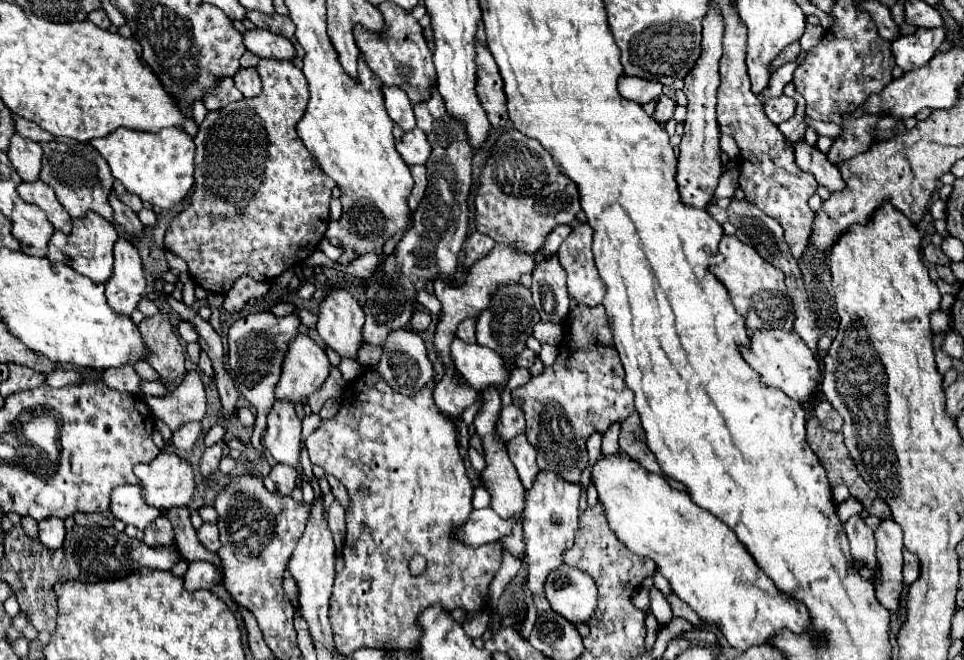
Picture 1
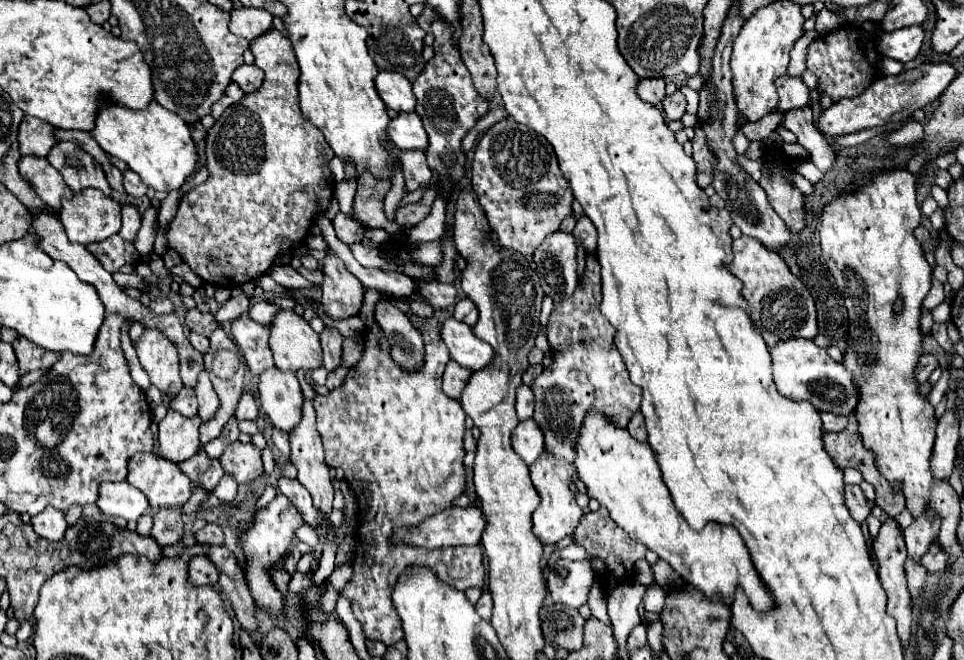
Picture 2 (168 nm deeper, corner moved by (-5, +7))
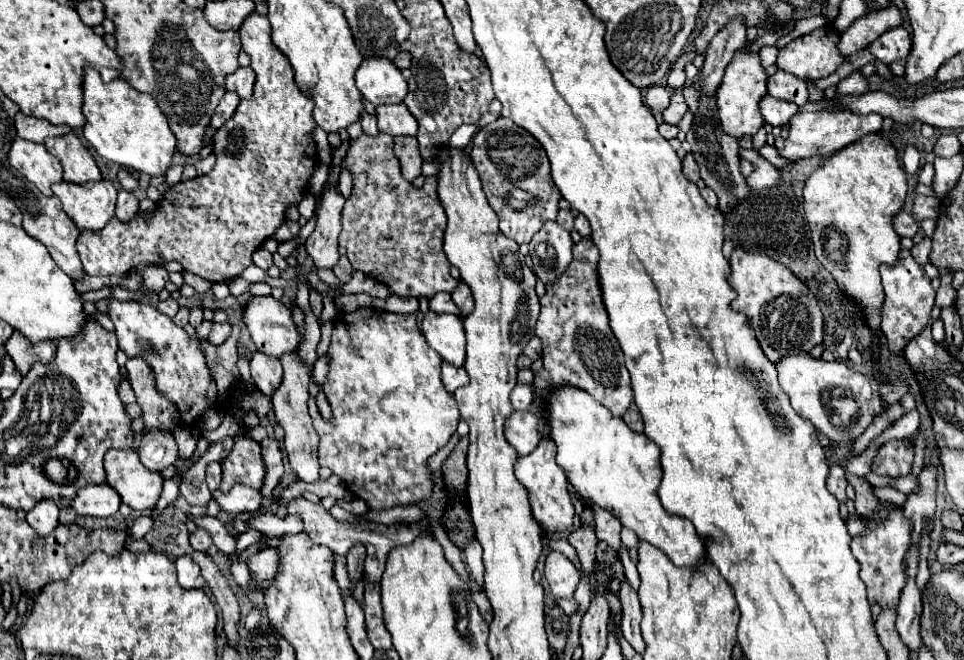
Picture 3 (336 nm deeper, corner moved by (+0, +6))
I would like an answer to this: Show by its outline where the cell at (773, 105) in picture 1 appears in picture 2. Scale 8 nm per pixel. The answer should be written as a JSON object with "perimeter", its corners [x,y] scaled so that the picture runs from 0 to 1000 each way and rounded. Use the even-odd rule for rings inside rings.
{"perimeter":[[[813,114],[809,117],[809,123],[805,123],[805,138],[809,147],[807,168],[811,171],[838,159],[838,132],[832,126],[832,120]]]}

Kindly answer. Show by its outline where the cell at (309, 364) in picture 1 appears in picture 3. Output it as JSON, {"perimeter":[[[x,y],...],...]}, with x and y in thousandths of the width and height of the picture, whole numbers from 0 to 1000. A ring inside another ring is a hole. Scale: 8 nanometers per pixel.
{"perimeter":[[[262,448],[252,467],[252,488],[265,524],[289,542],[310,524],[310,503],[296,461],[283,448]]]}

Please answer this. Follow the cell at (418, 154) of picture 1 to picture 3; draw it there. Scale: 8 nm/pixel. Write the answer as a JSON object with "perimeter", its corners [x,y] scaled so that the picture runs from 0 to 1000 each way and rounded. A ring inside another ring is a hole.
{"perimeter":[[[397,158],[389,164],[391,191],[395,200],[406,206],[430,206],[433,185],[418,158]]]}

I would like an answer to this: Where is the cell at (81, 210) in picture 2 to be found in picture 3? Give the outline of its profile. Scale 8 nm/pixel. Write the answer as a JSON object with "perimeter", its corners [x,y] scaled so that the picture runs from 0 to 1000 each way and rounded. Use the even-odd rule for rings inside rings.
{"perimeter":[[[103,273],[90,279],[59,276],[53,288],[65,306],[65,318],[82,348],[105,348],[119,327],[121,288],[117,276]]]}

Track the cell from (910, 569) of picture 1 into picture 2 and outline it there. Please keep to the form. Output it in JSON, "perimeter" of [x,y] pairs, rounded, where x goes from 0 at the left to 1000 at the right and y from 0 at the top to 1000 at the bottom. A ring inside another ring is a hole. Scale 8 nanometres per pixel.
{"perimeter":[[[965,826],[965,832],[959,838],[959,844],[954,847],[956,859],[963,865],[963,868],[975,868],[979,859],[981,859],[981,844],[979,844],[979,835],[975,835],[973,826]]]}

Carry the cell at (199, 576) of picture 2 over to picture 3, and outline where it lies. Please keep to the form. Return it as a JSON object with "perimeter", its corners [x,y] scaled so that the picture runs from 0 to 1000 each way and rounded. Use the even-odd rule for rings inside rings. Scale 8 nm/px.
{"perimeter":[[[186,842],[182,848],[182,861],[184,861],[184,879],[192,894],[213,888],[213,879],[206,867],[206,858],[198,848],[198,842]]]}

